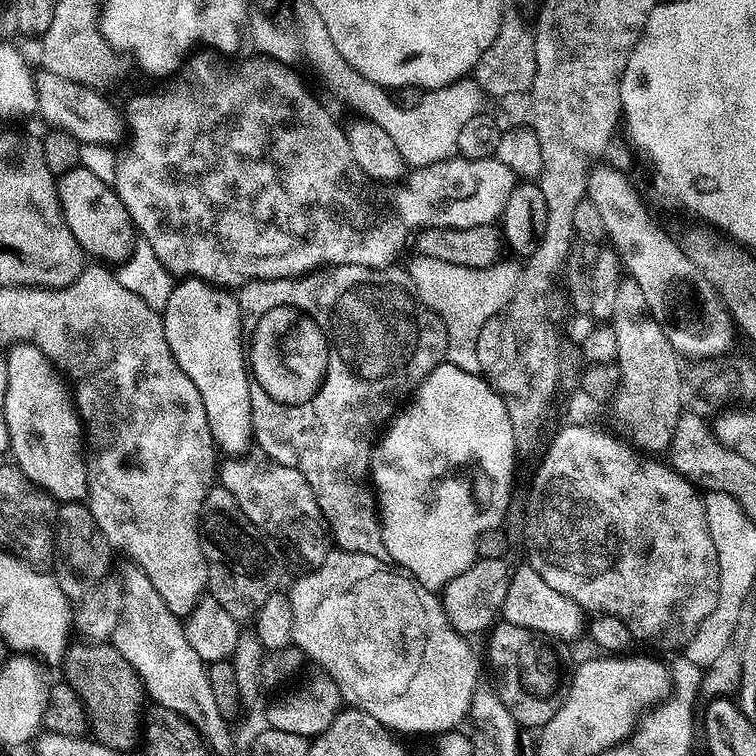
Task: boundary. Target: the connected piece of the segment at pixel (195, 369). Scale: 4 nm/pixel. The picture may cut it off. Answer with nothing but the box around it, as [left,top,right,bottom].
[162,278,254,454]

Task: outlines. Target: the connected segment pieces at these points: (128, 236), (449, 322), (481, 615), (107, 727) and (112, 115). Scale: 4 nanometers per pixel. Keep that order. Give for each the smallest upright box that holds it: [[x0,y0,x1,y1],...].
[[56,166,138,266],[406,254,521,373],[441,498,526,636],[62,642,145,754],[35,70,126,146]]

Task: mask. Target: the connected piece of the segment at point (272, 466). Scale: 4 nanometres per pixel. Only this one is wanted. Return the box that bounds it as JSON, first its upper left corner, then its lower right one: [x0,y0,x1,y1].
[219,458,330,568]

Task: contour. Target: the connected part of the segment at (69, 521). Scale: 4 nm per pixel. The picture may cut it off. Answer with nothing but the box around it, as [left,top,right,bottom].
[54,502,113,602]

